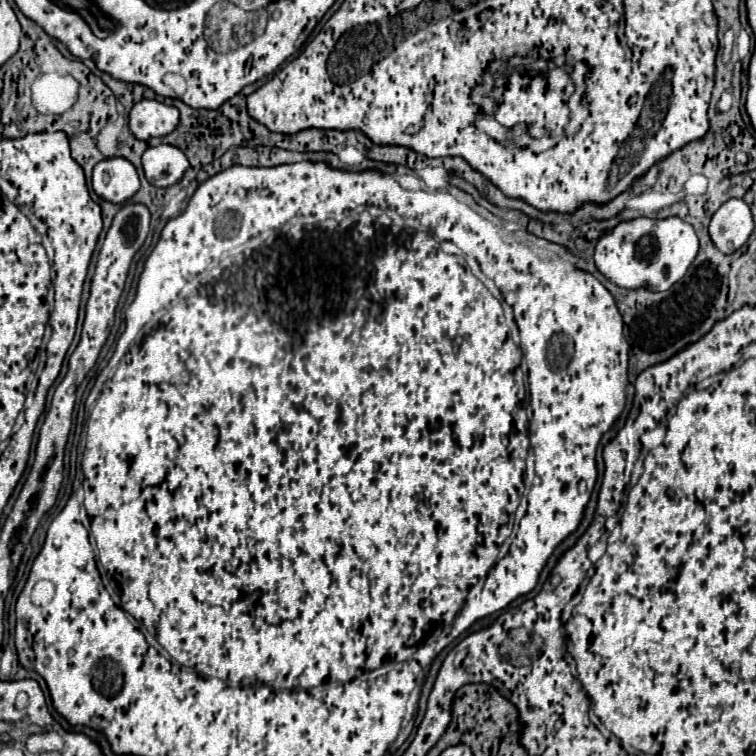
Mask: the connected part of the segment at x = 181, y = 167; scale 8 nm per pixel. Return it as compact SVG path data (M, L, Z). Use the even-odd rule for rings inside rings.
M158 144L150 146L142 154L142 166L148 182L164 188L176 184L184 176L188 168L188 158L180 148L172 144Z

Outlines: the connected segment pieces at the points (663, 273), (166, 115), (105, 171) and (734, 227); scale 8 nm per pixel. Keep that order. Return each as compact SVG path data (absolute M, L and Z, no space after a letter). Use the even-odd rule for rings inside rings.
M678 216L670 218L634 218L620 222L612 230L606 230L596 244L594 262L596 268L620 288L640 288L668 290L678 282L698 252L698 236L694 228Z
M140 100L130 110L128 126L136 138L148 140L170 134L178 126L178 120L180 112L176 106L166 106L158 100Z
M114 156L98 162L92 172L92 188L98 196L122 204L140 188L140 178L132 162Z
M738 198L724 202L712 216L708 230L716 248L724 254L732 254L748 240L754 230L748 204Z

